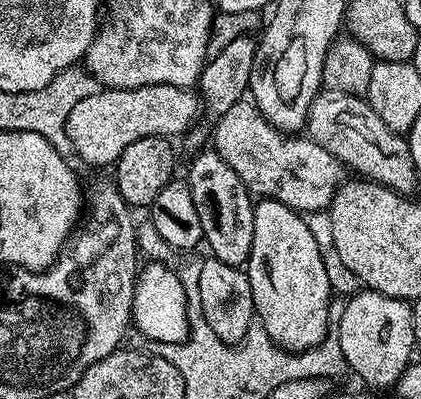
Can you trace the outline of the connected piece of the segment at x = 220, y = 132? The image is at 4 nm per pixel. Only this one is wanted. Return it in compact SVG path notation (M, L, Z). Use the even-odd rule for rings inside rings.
M244 98L235 102L235 106L231 106L222 117L215 120L215 126L217 129L211 132L212 147L219 158L223 158L223 162L227 162L227 166L231 166L235 174L239 174L239 178L249 187L254 197L278 200L302 214L324 213L346 179L346 169L335 157L327 154L323 146L301 134L280 132L275 126L271 126L271 122L267 122L267 118L252 99Z

